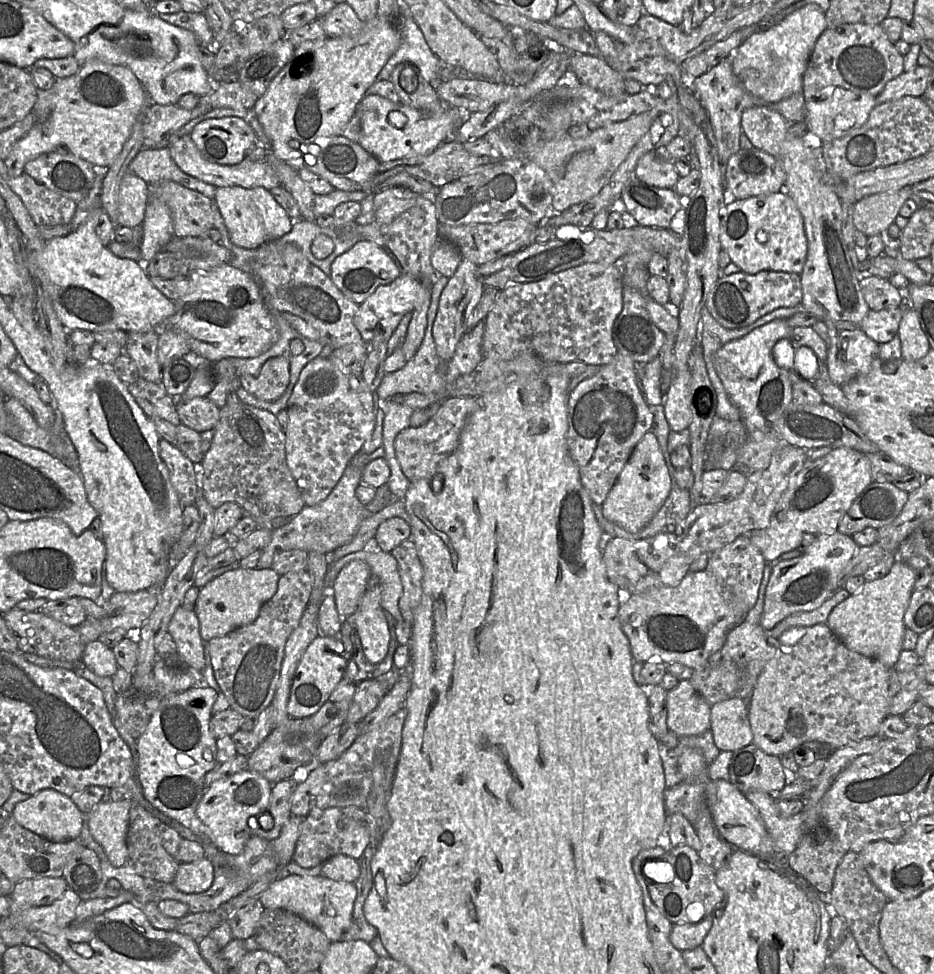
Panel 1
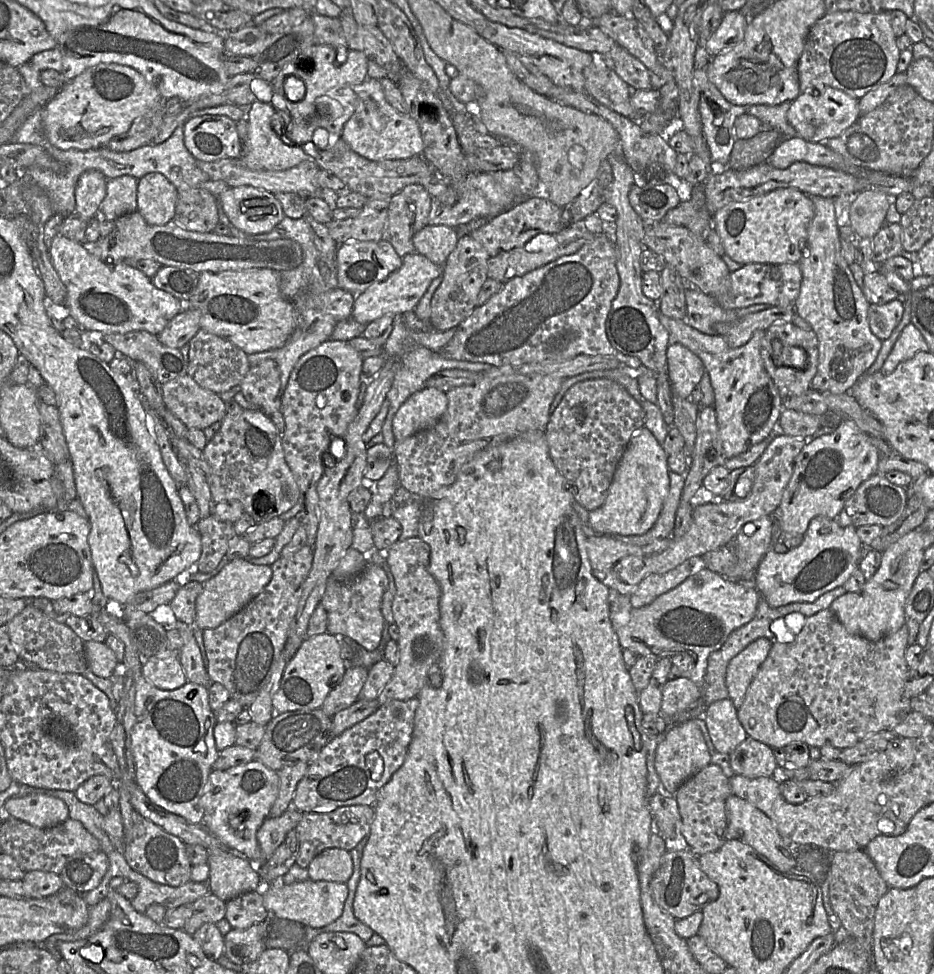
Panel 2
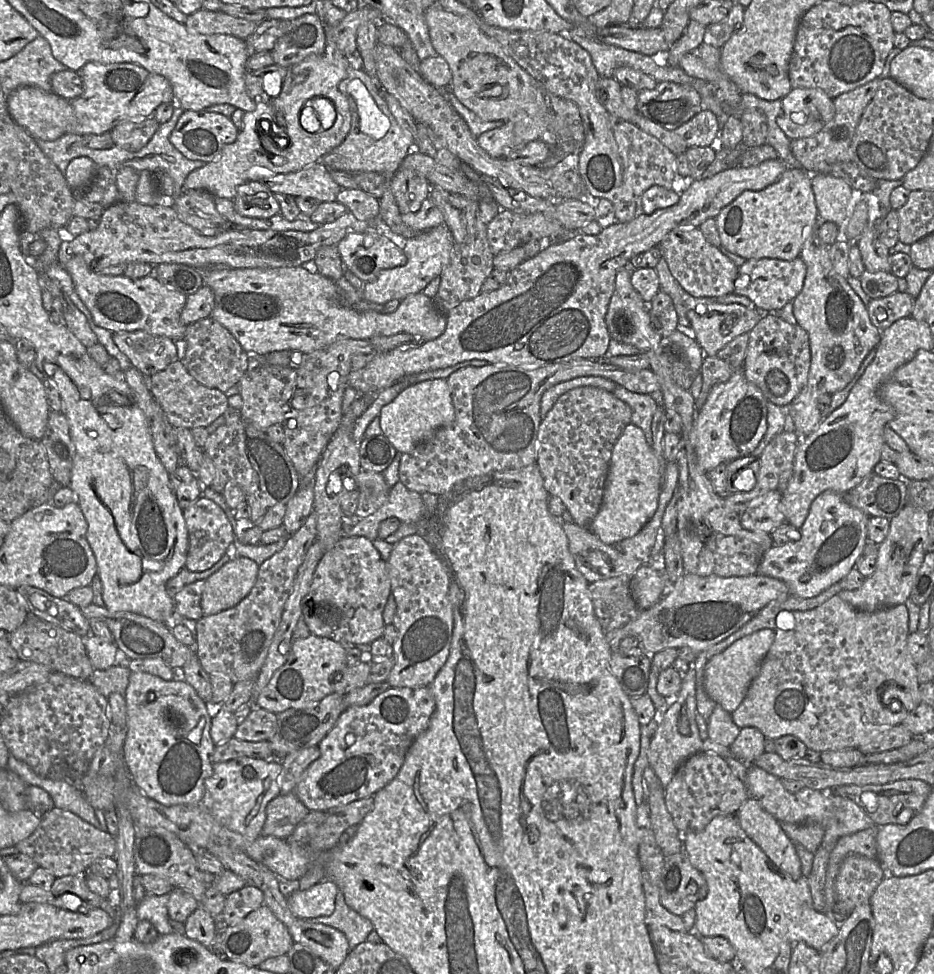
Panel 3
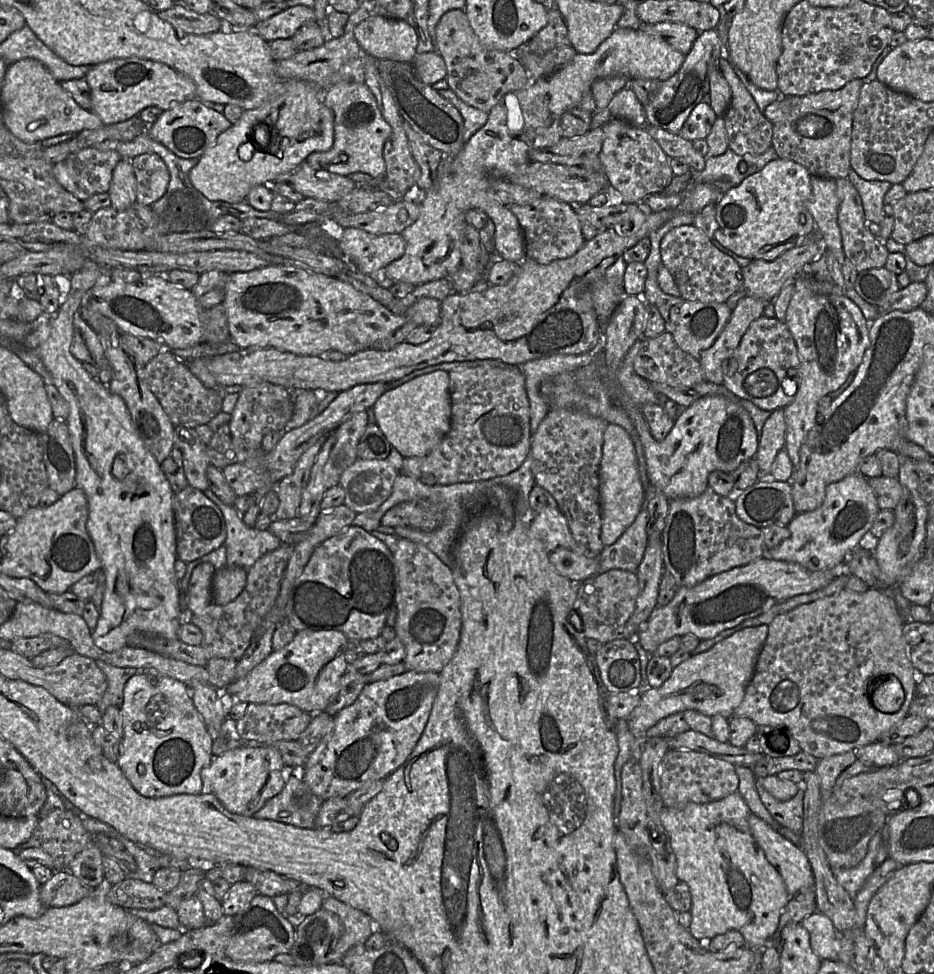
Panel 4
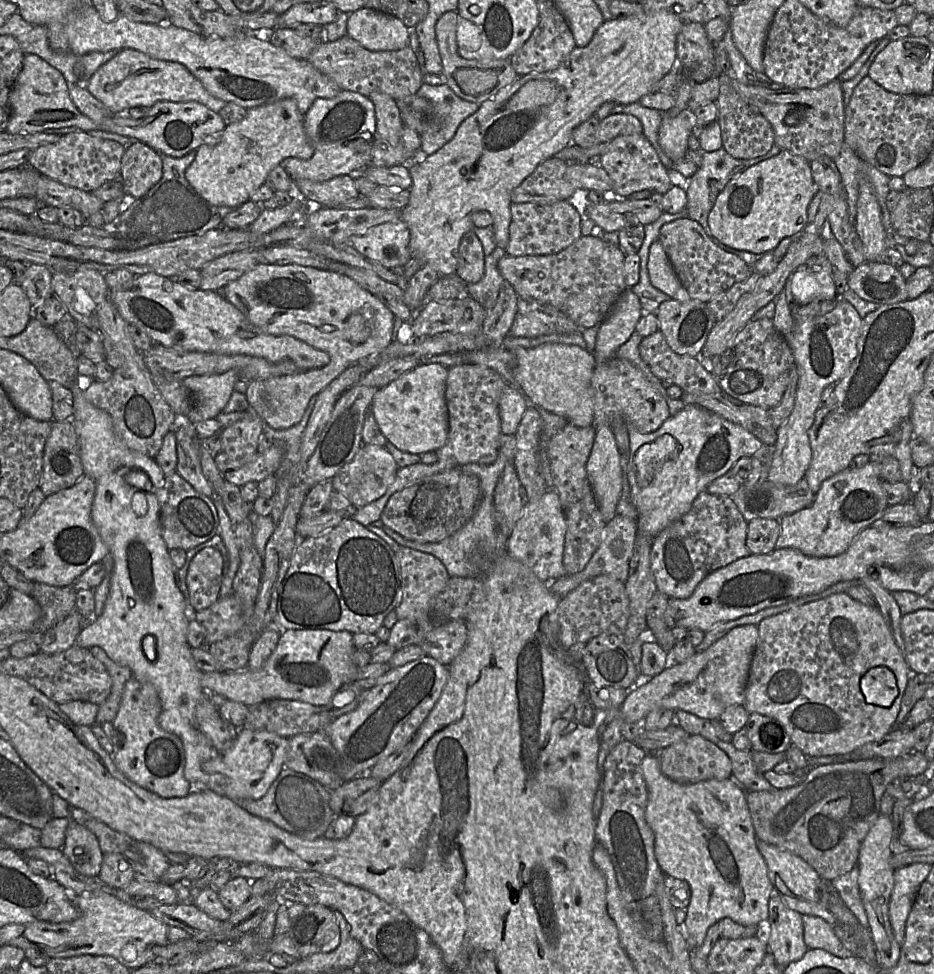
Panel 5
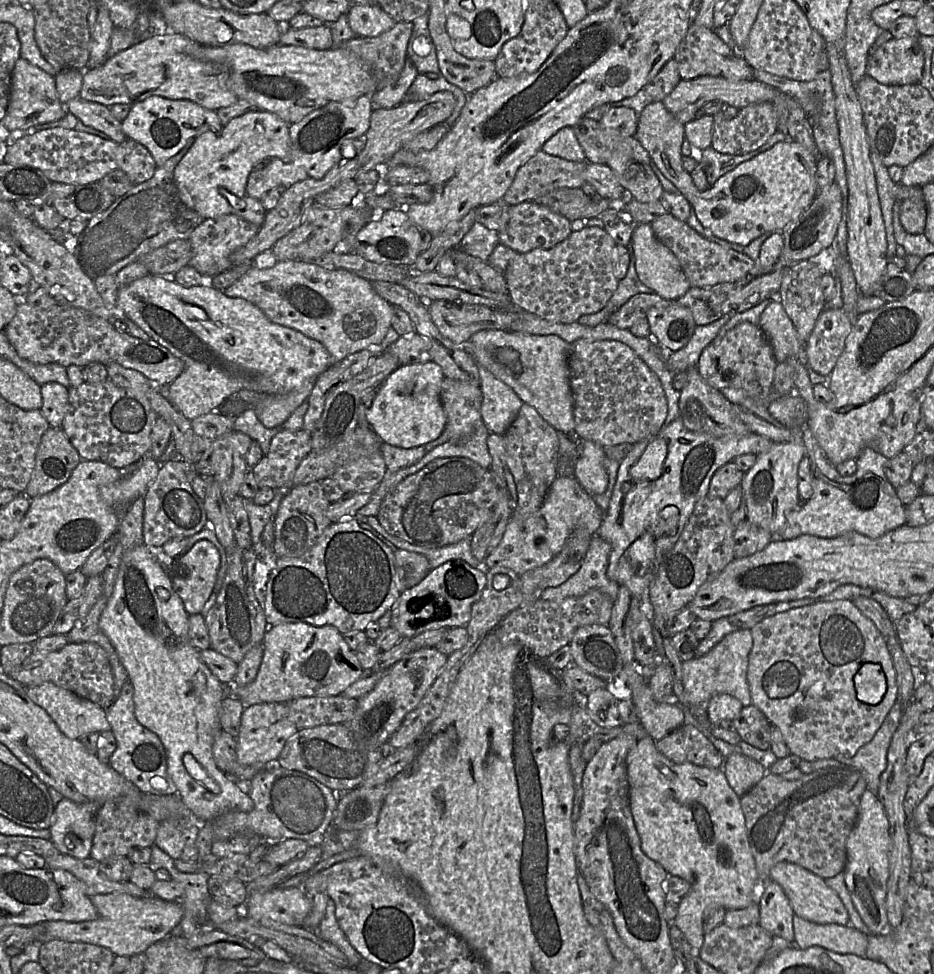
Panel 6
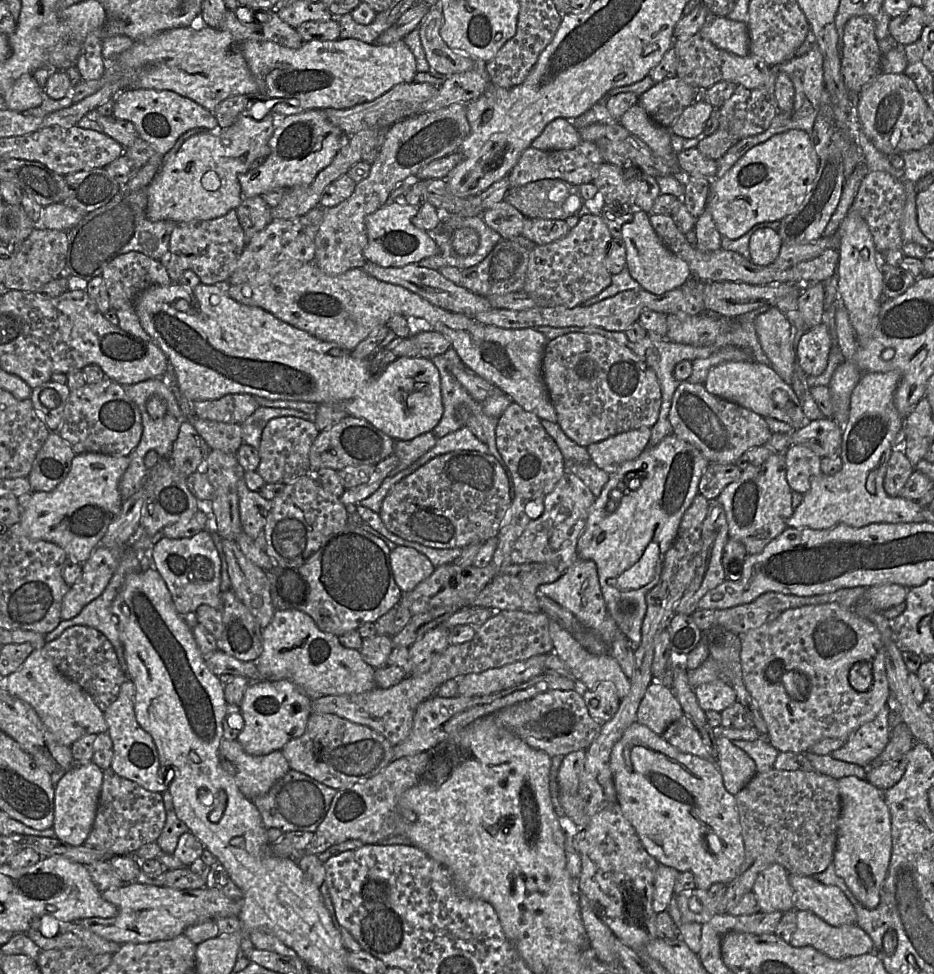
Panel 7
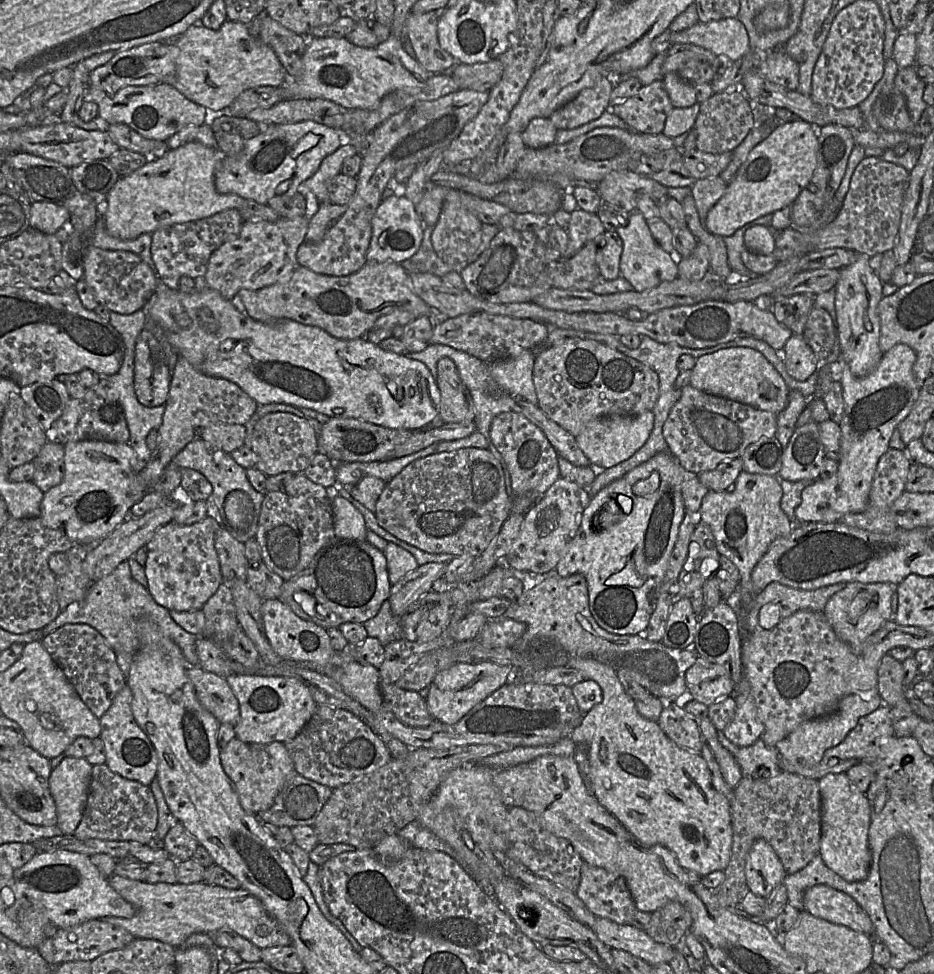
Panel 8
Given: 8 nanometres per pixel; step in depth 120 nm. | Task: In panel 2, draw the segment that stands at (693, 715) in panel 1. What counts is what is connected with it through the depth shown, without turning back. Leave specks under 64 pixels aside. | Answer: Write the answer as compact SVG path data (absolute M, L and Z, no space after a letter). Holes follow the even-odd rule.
M688 677L669 679L662 691L661 712L663 717L672 717L684 712L702 696L702 690Z

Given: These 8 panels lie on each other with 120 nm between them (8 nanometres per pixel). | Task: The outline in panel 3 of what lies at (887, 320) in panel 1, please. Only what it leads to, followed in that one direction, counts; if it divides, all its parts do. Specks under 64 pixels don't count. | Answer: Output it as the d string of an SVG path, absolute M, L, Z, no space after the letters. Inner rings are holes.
M907 292L871 299L867 306L871 323L882 333L899 319L911 317L915 299Z

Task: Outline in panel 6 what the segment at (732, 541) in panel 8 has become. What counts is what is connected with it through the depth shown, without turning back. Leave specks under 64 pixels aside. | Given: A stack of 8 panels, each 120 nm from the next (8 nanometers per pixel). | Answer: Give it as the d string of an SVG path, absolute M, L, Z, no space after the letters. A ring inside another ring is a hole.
M792 428L793 438L787 443L774 443L766 452L757 455L756 463L744 473L740 487L746 505L746 520L773 536L785 526L787 516L802 504L798 493L798 467L806 455L801 428Z

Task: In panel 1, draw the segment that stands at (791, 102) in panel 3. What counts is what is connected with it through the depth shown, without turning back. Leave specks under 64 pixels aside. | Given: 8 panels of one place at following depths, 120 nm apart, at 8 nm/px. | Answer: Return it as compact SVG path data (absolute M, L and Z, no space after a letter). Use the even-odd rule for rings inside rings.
M834 87L827 93L825 99L812 102L805 101L804 122L814 139L818 143L824 143L841 138L861 127L876 105L876 96L868 93L856 93L842 87Z

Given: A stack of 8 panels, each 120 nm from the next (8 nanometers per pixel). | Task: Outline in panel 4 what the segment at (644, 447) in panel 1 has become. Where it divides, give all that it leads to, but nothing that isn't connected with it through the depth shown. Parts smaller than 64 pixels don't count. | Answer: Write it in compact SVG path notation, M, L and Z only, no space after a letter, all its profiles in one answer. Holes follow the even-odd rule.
M608 423L602 444L599 467L599 502L601 507L600 538L604 546L613 544L633 523L645 502L633 441L619 425Z

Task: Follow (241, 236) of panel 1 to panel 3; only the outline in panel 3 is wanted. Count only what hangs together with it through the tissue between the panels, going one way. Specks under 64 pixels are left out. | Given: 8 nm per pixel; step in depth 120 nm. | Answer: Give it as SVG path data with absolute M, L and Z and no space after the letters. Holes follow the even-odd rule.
M249 180L238 186L232 200L243 216L267 219L280 213L274 193L261 180Z

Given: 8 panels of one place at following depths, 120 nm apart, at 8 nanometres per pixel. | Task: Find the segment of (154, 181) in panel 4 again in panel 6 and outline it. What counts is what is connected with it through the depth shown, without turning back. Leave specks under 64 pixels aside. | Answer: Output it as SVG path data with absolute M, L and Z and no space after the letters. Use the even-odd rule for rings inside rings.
M128 138L121 145L122 159L119 168L129 176L132 183L137 185L152 178L157 165L149 150L141 143Z

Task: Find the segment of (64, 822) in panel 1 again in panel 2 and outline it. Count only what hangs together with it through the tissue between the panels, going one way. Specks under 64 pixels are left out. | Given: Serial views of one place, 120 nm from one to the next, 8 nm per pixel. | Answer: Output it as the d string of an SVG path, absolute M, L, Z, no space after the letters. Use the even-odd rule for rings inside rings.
M42 793L11 797L5 802L2 813L38 828L52 827L69 818L63 800Z

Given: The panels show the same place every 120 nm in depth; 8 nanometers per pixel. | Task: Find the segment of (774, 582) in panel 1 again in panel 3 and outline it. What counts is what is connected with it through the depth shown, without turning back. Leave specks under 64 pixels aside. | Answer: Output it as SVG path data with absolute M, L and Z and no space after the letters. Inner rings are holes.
M827 490L812 502L808 516L800 528L800 539L773 545L763 556L757 573L783 581L791 596L812 598L844 579L855 568L868 541L869 516L851 506L845 495Z

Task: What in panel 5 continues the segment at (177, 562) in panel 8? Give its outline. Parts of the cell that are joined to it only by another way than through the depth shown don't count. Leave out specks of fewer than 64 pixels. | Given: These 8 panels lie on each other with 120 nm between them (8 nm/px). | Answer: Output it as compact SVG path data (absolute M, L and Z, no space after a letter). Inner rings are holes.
M214 548L201 549L191 560L186 576L188 602L196 612L218 601L223 581L223 558Z

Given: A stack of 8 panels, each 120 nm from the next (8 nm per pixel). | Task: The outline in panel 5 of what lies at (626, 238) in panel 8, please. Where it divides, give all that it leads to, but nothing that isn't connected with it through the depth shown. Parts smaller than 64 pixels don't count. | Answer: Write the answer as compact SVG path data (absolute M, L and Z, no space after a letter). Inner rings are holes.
M659 241L650 246L647 267L650 282L655 288L679 302L692 300Z

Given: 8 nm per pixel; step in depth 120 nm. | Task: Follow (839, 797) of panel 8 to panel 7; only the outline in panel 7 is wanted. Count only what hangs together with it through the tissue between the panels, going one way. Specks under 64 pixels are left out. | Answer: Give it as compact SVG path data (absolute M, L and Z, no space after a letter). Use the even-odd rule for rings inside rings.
M856 776L839 778L838 787L841 814L838 820L837 844L832 865L855 898L867 909L875 909L880 902L880 890L887 875L892 852L891 816L884 800L884 791Z

